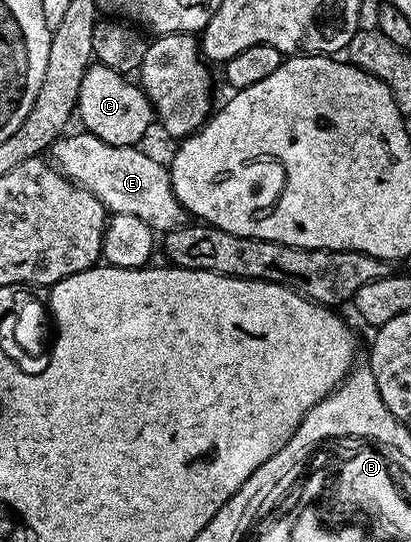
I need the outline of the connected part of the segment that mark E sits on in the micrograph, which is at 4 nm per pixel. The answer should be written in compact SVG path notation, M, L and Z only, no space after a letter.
M78 132L71 137L71 173L69 172L69 175L75 184L88 189L111 213L137 215L137 219L141 219L155 230L156 234L170 234L184 224L185 210L182 203L175 198L175 192L171 186L171 174L164 162L162 165L161 162L154 161L149 154L142 153L142 148L134 145L110 145L97 139L91 133Z

